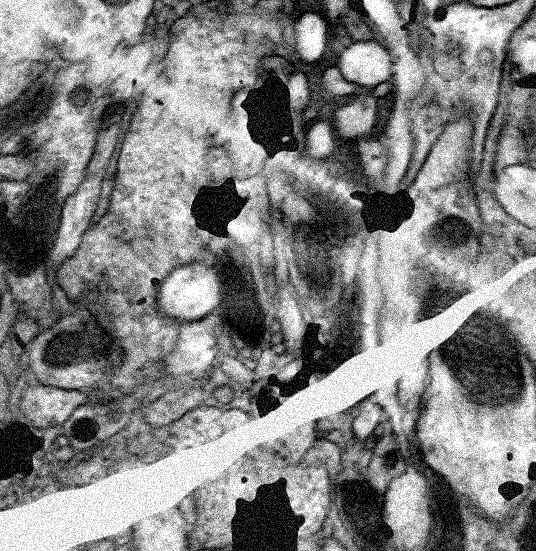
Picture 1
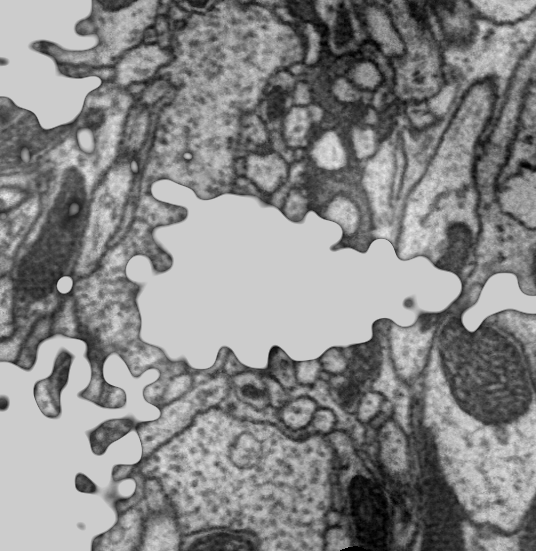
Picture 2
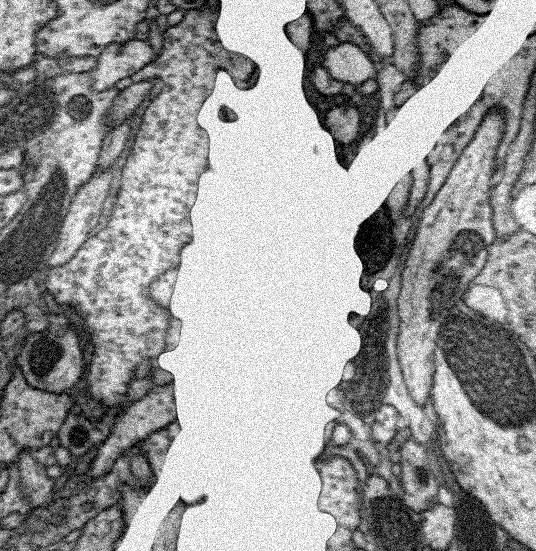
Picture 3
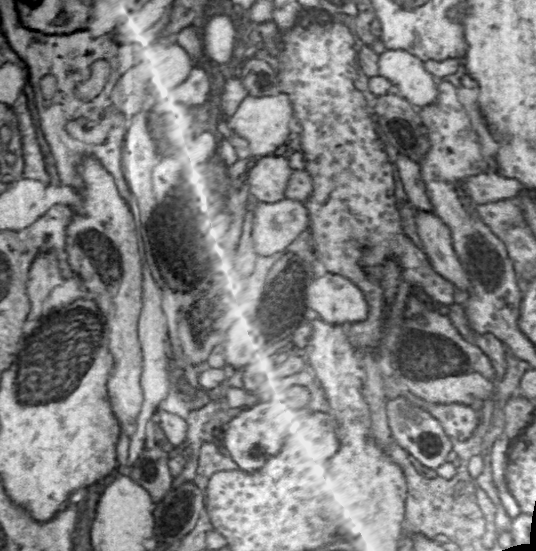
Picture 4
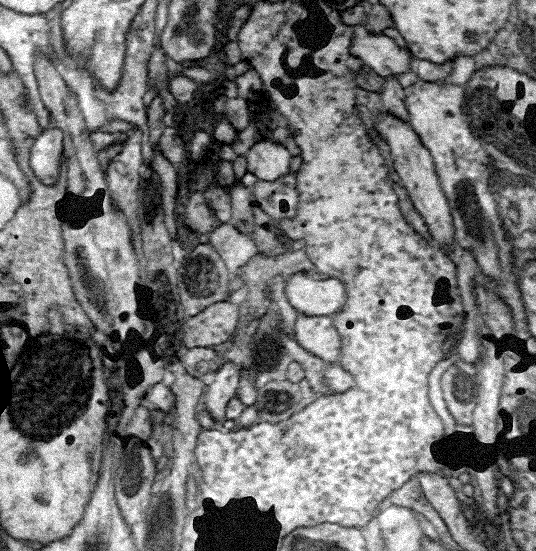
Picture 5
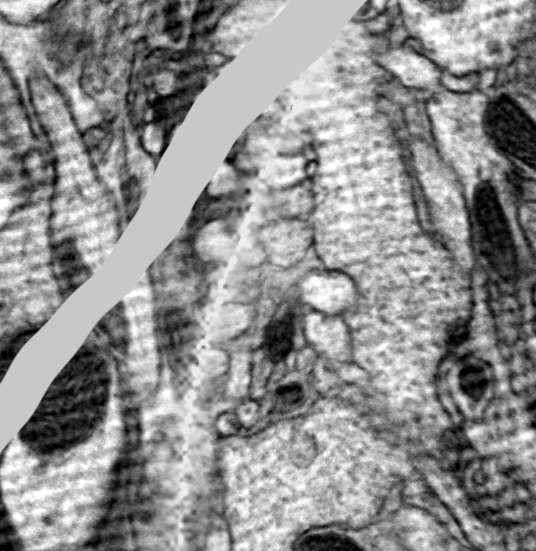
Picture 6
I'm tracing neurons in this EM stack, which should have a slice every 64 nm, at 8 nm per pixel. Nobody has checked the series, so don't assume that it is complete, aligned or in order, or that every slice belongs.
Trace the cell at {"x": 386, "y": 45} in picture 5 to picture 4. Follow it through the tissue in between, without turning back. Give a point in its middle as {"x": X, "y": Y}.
{"x": 417, "y": 86}

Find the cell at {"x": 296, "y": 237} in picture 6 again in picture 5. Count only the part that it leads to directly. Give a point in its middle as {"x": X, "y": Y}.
{"x": 267, "y": 241}

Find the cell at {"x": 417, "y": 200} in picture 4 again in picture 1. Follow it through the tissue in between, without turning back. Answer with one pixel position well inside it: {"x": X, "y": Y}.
{"x": 105, "y": 144}

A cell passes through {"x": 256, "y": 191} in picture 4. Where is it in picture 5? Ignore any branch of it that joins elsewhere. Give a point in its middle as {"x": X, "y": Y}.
{"x": 269, "y": 161}

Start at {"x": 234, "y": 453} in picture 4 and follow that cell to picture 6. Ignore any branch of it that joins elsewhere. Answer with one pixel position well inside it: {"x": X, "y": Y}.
{"x": 248, "y": 414}

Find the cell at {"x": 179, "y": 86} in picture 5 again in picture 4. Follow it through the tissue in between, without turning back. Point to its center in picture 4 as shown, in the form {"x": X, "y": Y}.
{"x": 195, "y": 91}

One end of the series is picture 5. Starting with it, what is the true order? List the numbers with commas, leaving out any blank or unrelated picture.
5, 6, 2, 3, 1, 4

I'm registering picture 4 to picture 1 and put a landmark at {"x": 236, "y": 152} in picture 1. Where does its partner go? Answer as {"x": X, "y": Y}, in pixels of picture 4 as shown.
{"x": 277, "y": 176}

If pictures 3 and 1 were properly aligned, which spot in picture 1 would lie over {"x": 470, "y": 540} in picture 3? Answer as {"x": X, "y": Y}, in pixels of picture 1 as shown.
{"x": 433, "y": 517}

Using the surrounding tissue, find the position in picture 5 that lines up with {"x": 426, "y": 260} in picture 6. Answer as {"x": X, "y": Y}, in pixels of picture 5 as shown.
{"x": 413, "y": 260}

